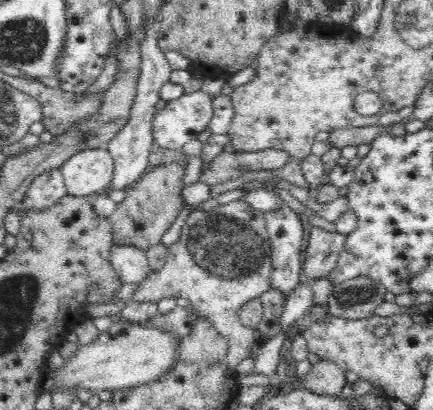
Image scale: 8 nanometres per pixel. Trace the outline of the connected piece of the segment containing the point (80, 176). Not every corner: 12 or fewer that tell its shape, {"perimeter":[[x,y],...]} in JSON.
{"perimeter":[[107,148],[82,150],[60,169],[70,196],[94,199],[115,172]]}

